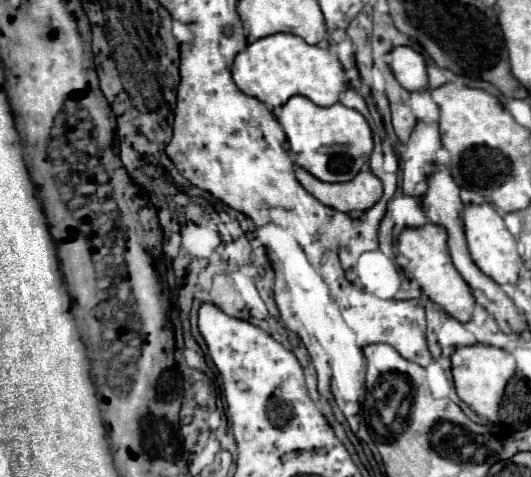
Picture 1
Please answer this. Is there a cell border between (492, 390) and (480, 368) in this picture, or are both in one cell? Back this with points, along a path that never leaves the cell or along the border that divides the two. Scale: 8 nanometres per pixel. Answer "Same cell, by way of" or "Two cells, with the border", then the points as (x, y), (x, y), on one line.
Same cell, by way of (491, 376)

